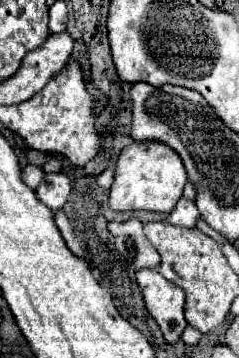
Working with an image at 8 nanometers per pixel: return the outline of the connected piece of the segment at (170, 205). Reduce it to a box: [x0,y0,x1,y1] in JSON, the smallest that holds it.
[109,144,187,212]

